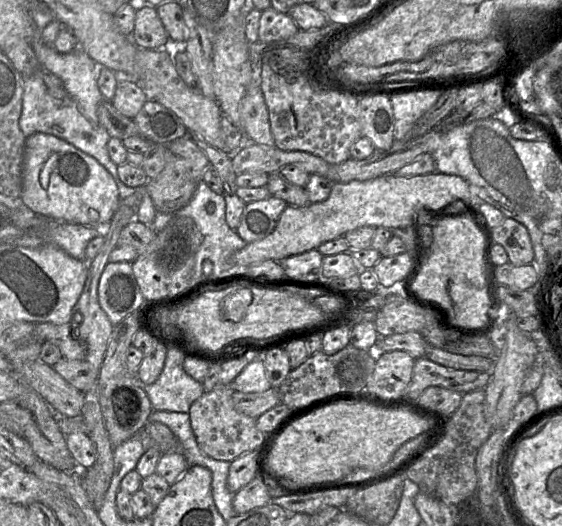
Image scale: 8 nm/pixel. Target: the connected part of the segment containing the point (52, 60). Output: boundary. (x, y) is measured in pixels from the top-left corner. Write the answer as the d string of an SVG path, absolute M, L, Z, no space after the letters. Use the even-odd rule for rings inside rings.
M54 18L42 31L38 31L32 22L30 46L39 60L41 68L32 76L22 76L23 98L19 127L26 139L34 133L50 134L95 158L114 178L120 200L134 193L141 194L142 200L136 213L136 221L151 225L157 211L146 188L125 185L118 176L117 165L113 163L108 154L107 143L110 136L100 124L97 116L97 107L104 100L96 81L99 66L81 49L61 54L53 48L52 44L62 26L61 22ZM42 67L62 80L67 91L65 98L56 99L49 94L43 81Z

